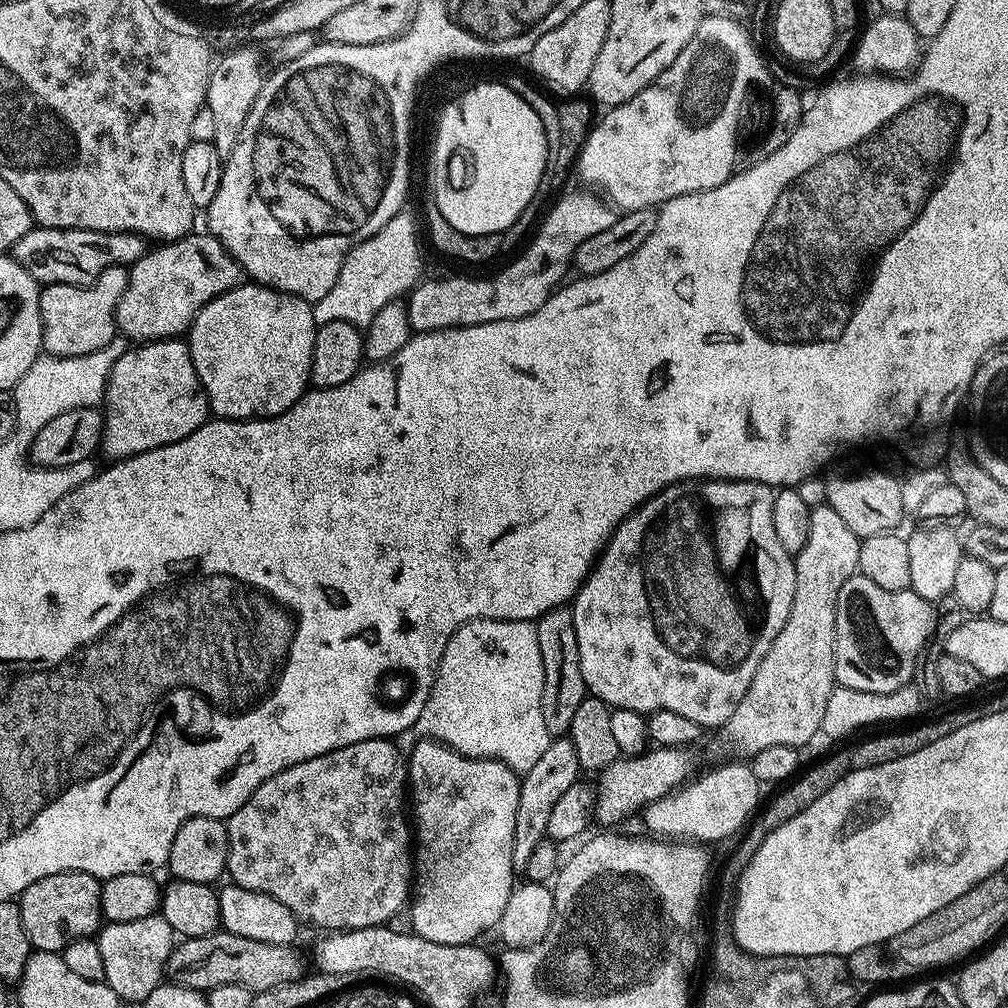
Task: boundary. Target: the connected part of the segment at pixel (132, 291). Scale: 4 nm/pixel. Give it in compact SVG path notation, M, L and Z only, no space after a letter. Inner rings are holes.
M189 234L178 240L161 243L156 249L145 251L144 256L133 261L127 269L128 281L116 304L116 327L132 342L151 342L180 338L191 329L196 315L215 296L221 296L241 283L242 269L220 246L220 241L211 234Z

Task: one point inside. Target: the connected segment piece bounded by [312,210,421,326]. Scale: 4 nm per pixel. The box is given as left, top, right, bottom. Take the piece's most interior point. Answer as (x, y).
(374, 272)

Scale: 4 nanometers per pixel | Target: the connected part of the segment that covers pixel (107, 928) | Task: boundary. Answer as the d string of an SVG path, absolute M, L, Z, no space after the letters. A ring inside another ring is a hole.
M164 915L147 916L121 924L105 923L98 939L104 967L103 983L112 987L121 1001L142 1002L165 979L168 959L174 947L174 933Z

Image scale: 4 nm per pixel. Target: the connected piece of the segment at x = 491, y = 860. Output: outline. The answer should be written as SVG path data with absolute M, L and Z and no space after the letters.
M421 739L421 744L412 748L410 760L410 824L414 829L414 895L410 900L410 913L413 920L412 931L417 936L439 944L470 944L483 934L487 928L495 929L500 915L510 898L514 881L512 867L512 839L514 838L514 818L518 810L520 780L503 764L494 760L471 760L469 756L460 756L431 739Z

